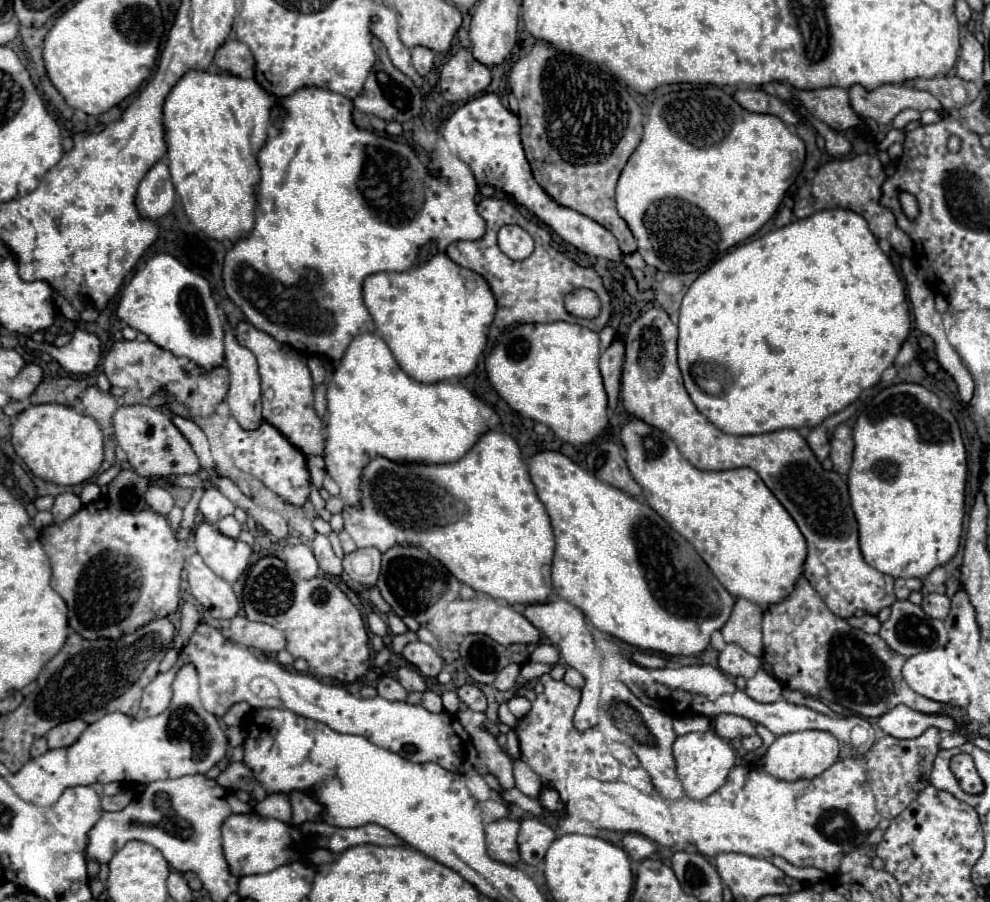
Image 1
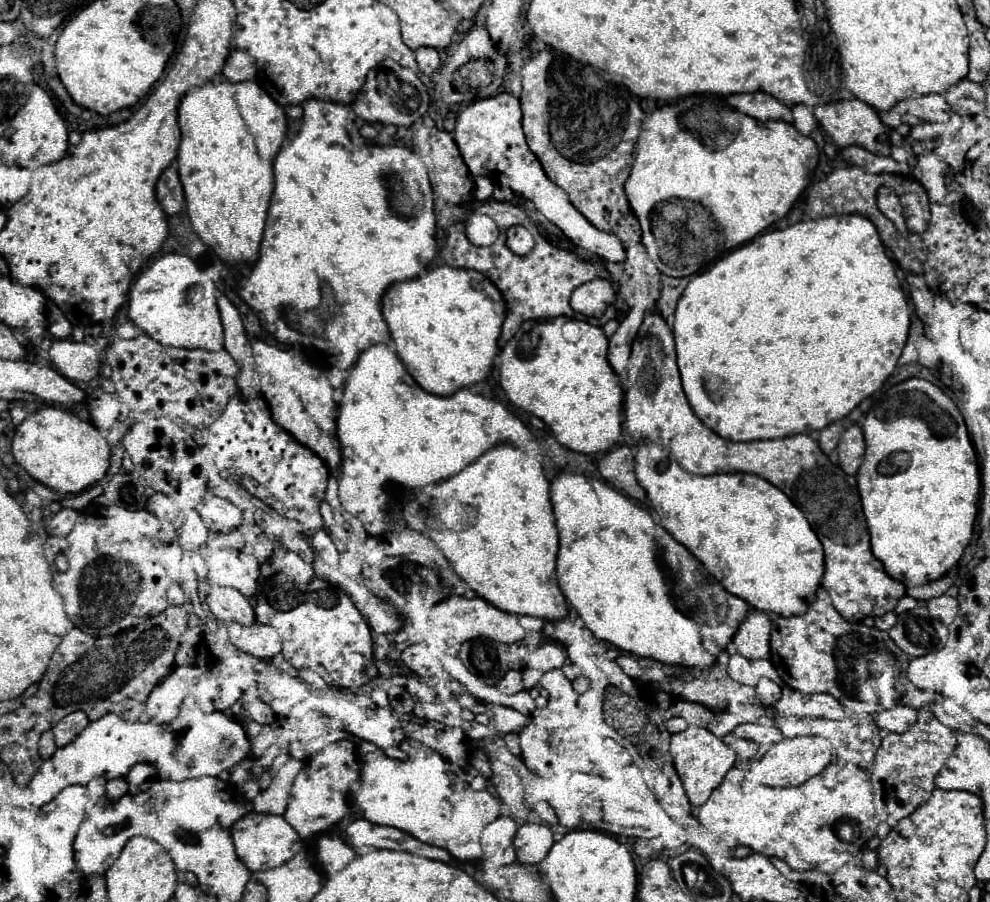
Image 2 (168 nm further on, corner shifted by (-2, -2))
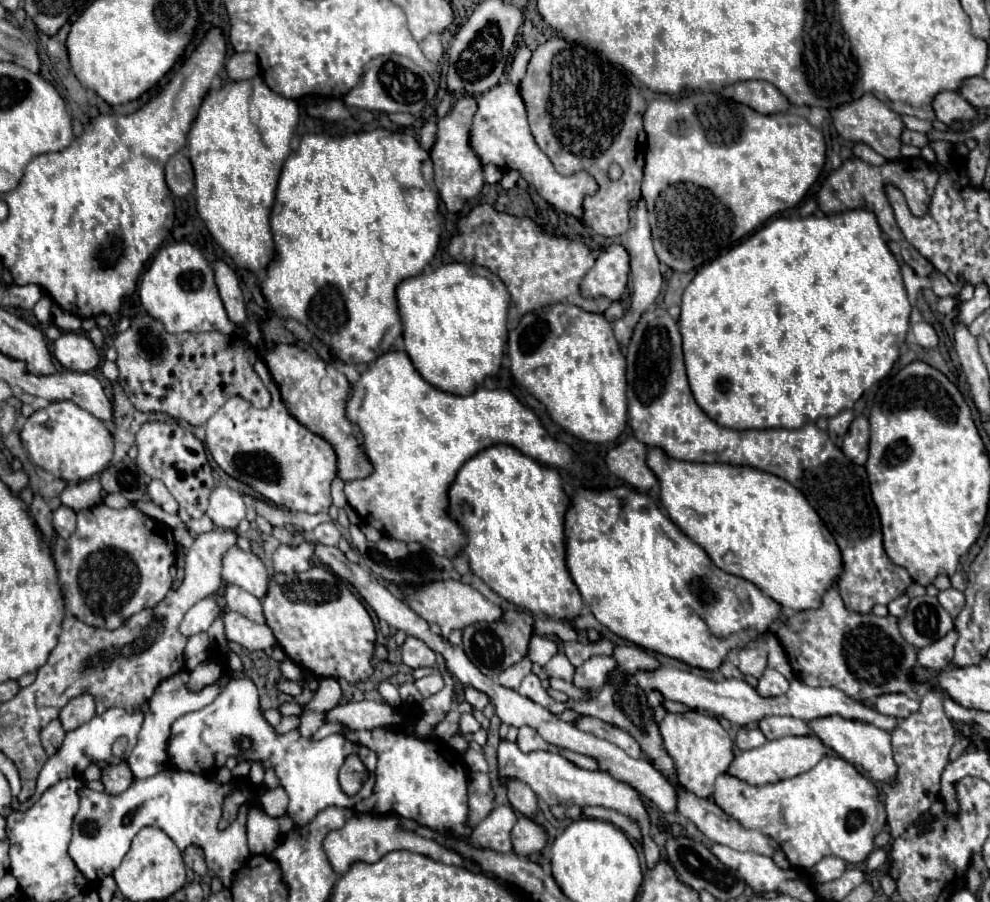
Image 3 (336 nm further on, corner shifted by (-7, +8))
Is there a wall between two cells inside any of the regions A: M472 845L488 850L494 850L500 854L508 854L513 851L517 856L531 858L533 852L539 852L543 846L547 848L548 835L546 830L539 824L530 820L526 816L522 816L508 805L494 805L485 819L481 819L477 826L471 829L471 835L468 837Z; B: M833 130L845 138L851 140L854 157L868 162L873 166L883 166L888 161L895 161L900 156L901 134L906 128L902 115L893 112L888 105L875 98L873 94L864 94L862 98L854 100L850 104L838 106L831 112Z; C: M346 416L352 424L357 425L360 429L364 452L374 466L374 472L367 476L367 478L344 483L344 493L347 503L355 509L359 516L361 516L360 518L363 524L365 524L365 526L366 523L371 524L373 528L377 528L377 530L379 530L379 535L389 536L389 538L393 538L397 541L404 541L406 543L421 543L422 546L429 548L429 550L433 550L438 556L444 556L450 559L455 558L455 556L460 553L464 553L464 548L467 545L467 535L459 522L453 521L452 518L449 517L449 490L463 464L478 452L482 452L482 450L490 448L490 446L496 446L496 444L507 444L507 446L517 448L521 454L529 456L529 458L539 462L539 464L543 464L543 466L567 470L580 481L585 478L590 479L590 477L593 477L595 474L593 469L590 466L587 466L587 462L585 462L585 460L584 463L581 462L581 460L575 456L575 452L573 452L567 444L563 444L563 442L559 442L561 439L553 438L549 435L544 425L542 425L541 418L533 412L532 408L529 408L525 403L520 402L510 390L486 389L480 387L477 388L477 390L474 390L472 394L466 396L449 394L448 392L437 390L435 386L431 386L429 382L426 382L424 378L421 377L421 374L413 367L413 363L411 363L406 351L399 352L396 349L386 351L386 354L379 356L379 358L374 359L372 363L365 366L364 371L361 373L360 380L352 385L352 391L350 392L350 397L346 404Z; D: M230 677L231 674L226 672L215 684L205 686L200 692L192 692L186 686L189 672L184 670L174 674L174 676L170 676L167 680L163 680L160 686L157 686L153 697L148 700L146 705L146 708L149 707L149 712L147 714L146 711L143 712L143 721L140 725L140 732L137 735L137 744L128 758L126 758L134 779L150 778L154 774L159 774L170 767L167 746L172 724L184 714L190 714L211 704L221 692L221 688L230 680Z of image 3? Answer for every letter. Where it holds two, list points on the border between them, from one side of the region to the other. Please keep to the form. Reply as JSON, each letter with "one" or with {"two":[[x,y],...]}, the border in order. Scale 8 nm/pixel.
{"A":{"two":[[519,814],[510,830],[509,837],[512,850]]},"B":{"two":[[851,144],[854,142],[866,143],[888,160]]},"C":"one","D":"one"}

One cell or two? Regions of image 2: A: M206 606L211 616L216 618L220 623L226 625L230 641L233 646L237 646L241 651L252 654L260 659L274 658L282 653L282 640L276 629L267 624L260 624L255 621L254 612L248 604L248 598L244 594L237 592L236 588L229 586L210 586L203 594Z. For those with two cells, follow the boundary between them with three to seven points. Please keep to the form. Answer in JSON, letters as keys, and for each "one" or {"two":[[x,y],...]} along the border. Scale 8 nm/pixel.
{"A":{"two":[[254,621],[247,624],[235,622],[225,624]]}}

